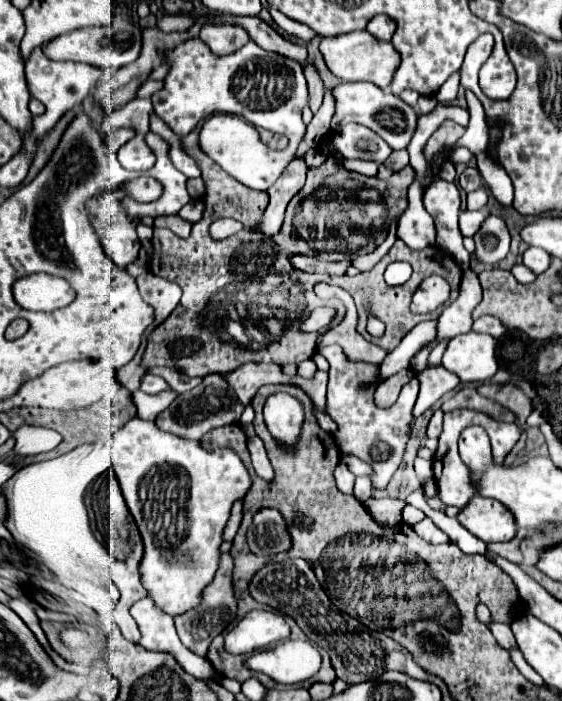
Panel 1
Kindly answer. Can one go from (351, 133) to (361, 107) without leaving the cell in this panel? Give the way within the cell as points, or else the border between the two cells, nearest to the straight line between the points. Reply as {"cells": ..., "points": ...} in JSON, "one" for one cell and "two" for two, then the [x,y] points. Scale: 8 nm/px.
{"cells":"two","points":[[333,133],[349,123],[361,124],[377,132],[378,136],[385,140],[386,144],[393,151]]}

